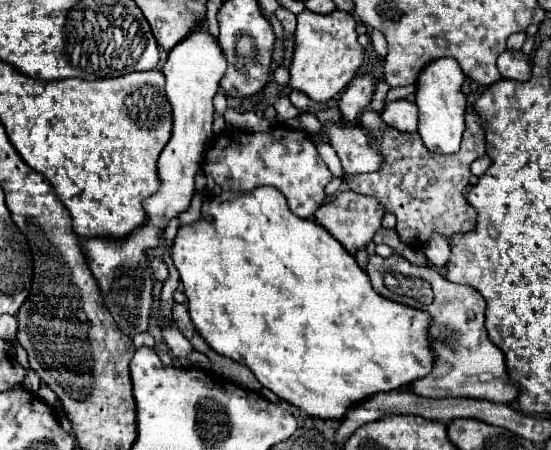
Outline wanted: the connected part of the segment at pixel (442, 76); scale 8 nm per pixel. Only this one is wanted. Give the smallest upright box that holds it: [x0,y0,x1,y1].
[416,60,466,154]

